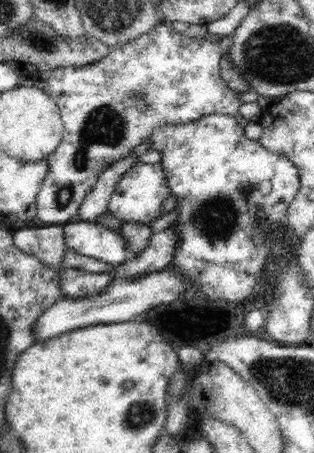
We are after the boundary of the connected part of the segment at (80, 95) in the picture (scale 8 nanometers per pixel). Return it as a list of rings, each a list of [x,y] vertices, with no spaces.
[[[162,22],[156,25],[150,32],[144,33],[136,40],[125,42],[109,50],[109,54],[105,58],[101,58],[100,61],[96,61],[93,64],[80,65],[80,66],[68,66],[68,68],[56,68],[55,70],[43,71],[36,73],[32,76],[34,87],[44,91],[54,103],[57,104],[57,108],[60,111],[60,115],[65,127],[64,135],[58,148],[45,162],[48,165],[48,172],[44,177],[42,188],[38,194],[36,205],[36,216],[40,222],[44,222],[44,225],[65,225],[74,220],[77,220],[77,212],[82,205],[82,202],[86,199],[86,196],[92,192],[92,188],[95,188],[98,177],[104,170],[106,170],[113,162],[128,157],[130,150],[139,144],[142,144],[144,140],[152,137],[155,131],[159,131],[161,127],[167,125],[188,125],[196,120],[202,119],[208,115],[229,115],[239,117],[238,109],[242,106],[243,102],[240,100],[242,94],[237,94],[235,90],[231,90],[224,80],[224,76],[220,73],[220,62],[224,56],[223,49],[219,45],[218,39],[213,39],[210,36],[191,36],[189,33],[181,33],[172,29],[171,22]]]

